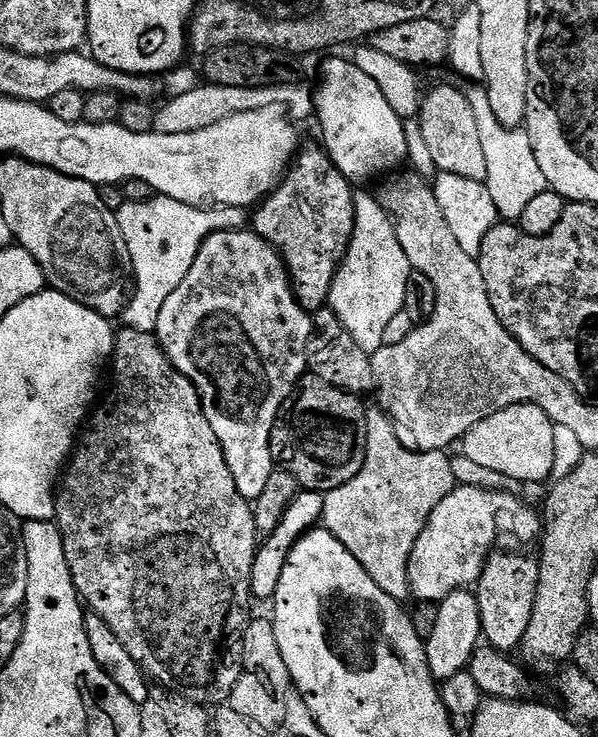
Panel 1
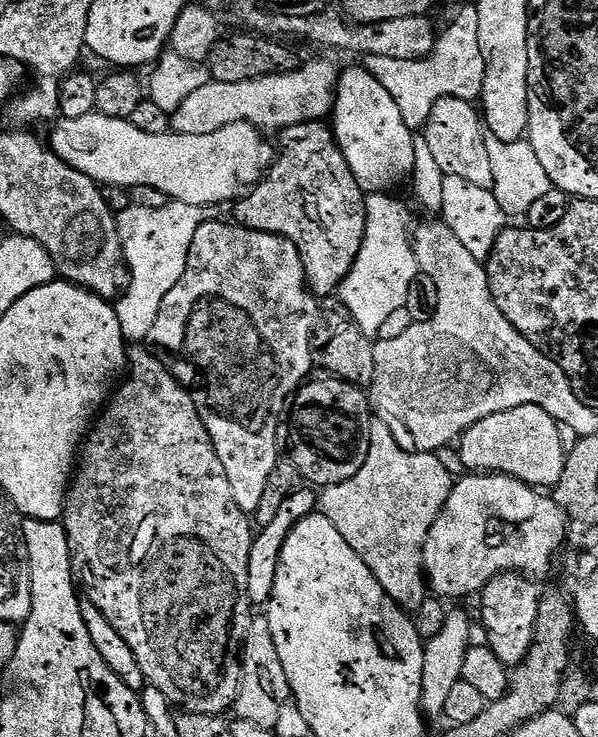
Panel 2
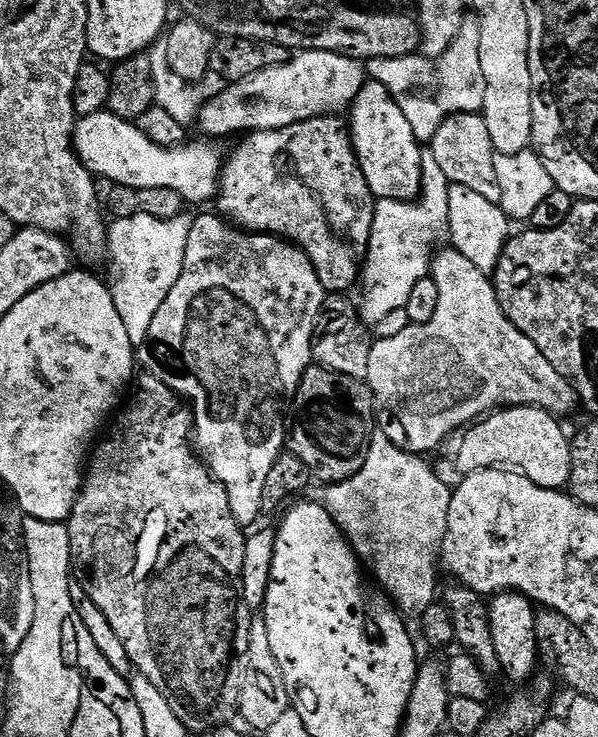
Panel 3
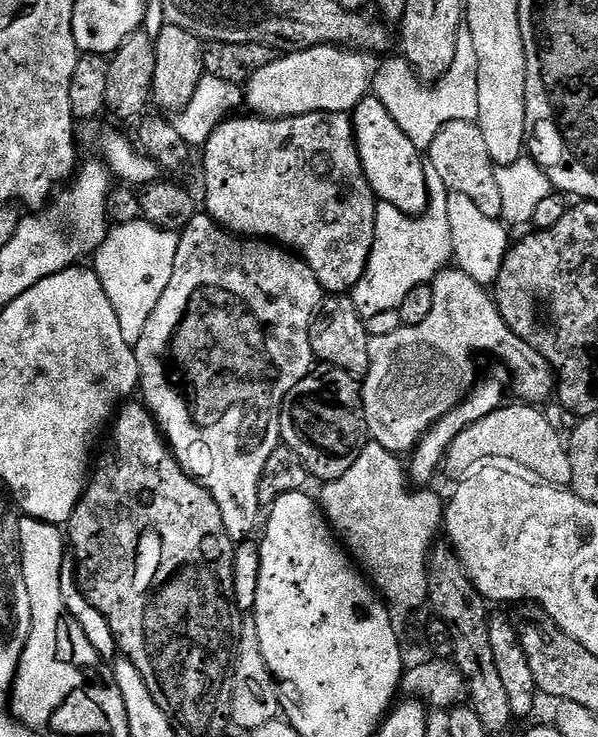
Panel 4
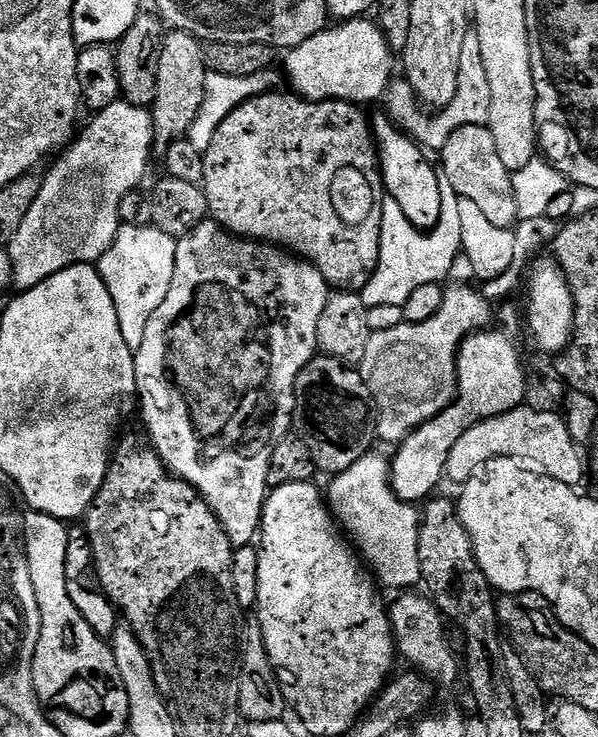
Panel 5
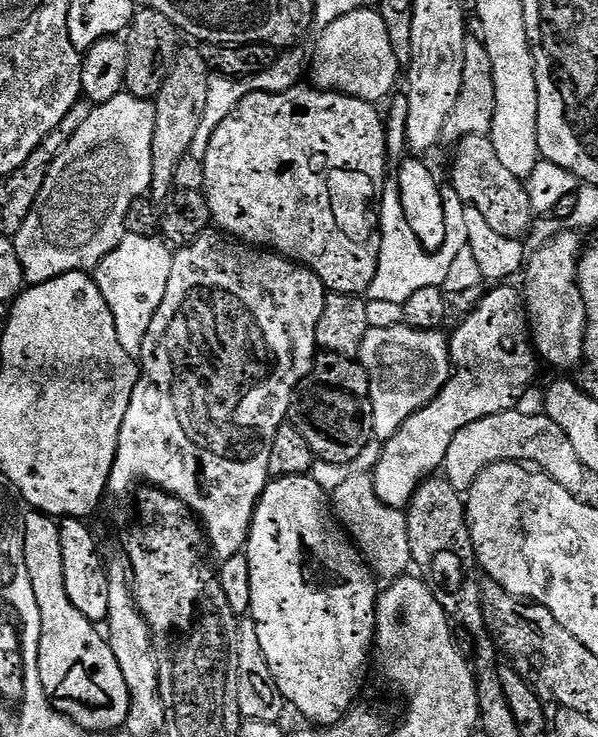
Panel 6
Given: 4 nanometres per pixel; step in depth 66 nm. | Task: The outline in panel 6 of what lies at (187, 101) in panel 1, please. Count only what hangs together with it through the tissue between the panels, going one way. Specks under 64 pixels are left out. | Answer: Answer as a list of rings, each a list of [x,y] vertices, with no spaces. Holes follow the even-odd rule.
[[[375,7],[359,8],[334,22],[323,25],[320,37],[312,48],[312,80],[317,88],[341,92],[367,104],[379,105],[392,92],[396,84],[396,75],[401,75],[402,65],[394,54],[394,46],[390,46],[390,36],[386,34],[386,24],[382,22],[379,11]]]

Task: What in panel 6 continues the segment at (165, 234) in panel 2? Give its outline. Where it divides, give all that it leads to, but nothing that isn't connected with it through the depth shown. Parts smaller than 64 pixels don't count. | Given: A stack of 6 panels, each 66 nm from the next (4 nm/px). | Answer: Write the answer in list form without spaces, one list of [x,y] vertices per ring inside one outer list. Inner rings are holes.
[[[125,234],[116,249],[106,254],[94,270],[98,290],[102,298],[106,298],[106,306],[110,306],[110,314],[114,314],[118,342],[122,342],[122,350],[133,358],[139,357],[146,330],[150,330],[150,322],[158,306],[162,306],[162,298],[166,298],[166,282],[170,282],[173,255],[173,249],[155,235],[138,237]]]

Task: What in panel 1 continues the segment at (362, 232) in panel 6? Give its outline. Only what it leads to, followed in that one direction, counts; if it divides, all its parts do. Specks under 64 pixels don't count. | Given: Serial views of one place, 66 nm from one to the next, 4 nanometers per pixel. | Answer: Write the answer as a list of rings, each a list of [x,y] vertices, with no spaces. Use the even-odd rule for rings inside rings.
[[[323,147],[306,148],[293,159],[284,179],[276,185],[275,190],[268,193],[255,209],[256,216],[254,212],[250,228],[276,247],[288,267],[298,302],[308,313],[315,314],[318,310],[329,307],[328,299],[334,278],[348,253],[356,221],[356,192],[353,181],[348,180],[342,170],[338,170],[338,166],[334,166]]]

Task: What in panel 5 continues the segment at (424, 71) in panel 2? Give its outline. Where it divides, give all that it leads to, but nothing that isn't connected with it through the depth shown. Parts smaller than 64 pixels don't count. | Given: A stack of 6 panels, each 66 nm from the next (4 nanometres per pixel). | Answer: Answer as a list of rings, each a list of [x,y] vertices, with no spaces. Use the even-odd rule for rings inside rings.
[[[470,28],[463,42],[463,62],[459,72],[459,90],[455,92],[454,101],[441,109],[437,114],[429,115],[418,103],[407,79],[396,78],[389,84],[387,92],[382,97],[387,115],[403,131],[407,132],[417,144],[425,149],[439,150],[444,148],[451,134],[462,126],[482,125],[486,126],[490,114],[490,84],[487,81],[485,66],[482,64],[481,46],[475,29]]]

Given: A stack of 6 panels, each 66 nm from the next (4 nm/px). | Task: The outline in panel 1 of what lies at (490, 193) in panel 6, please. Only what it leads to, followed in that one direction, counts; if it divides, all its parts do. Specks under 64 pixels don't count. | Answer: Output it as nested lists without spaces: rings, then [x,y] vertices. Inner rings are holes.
[[[437,84],[429,87],[420,101],[420,136],[437,173],[459,174],[462,178],[485,181],[487,178],[485,151],[478,136],[478,123],[470,102],[459,87]]]

